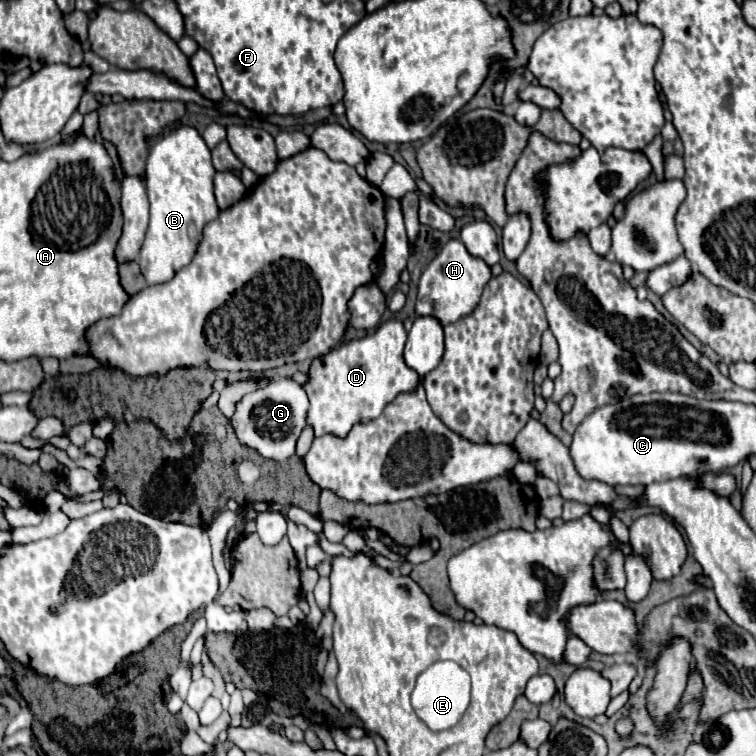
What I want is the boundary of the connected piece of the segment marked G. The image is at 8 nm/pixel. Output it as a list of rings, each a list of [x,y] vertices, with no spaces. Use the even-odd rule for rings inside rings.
[[[278,378],[270,386],[250,392],[238,402],[232,426],[236,428],[236,436],[242,444],[258,450],[264,458],[282,462],[294,454],[296,440],[306,426],[304,416],[308,406],[308,396],[300,384],[296,384],[290,378]]]

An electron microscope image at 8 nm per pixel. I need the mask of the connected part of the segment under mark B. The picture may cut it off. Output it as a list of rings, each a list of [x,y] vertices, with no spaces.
[[[172,128],[152,144],[144,176],[150,200],[150,226],[138,256],[148,286],[172,280],[180,268],[192,262],[202,240],[204,224],[212,222],[220,212],[214,198],[214,174],[216,170],[210,160],[210,148],[204,144],[196,128]]]

